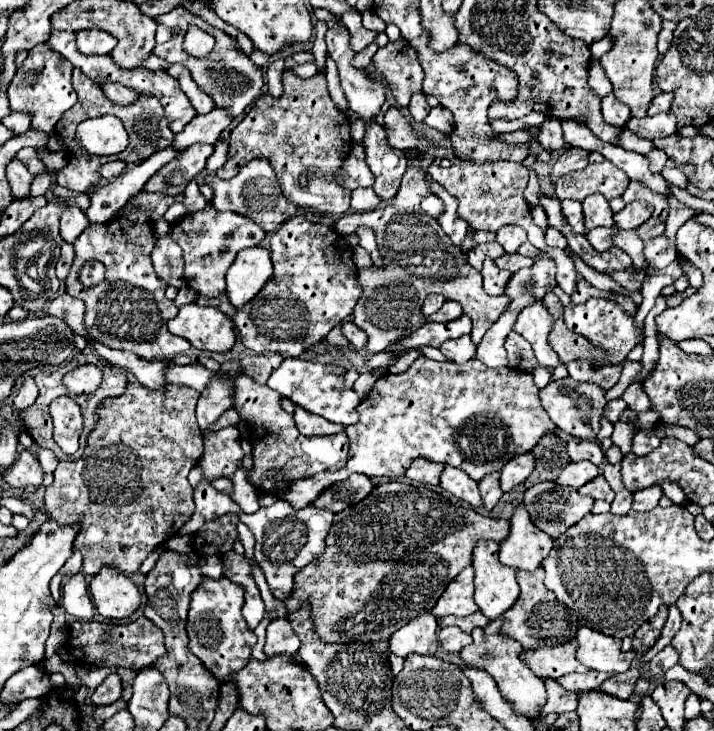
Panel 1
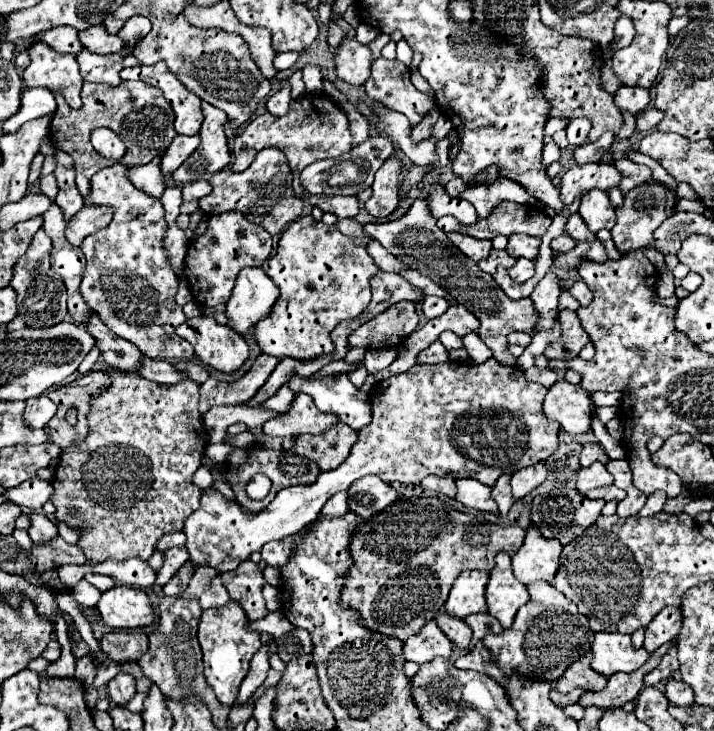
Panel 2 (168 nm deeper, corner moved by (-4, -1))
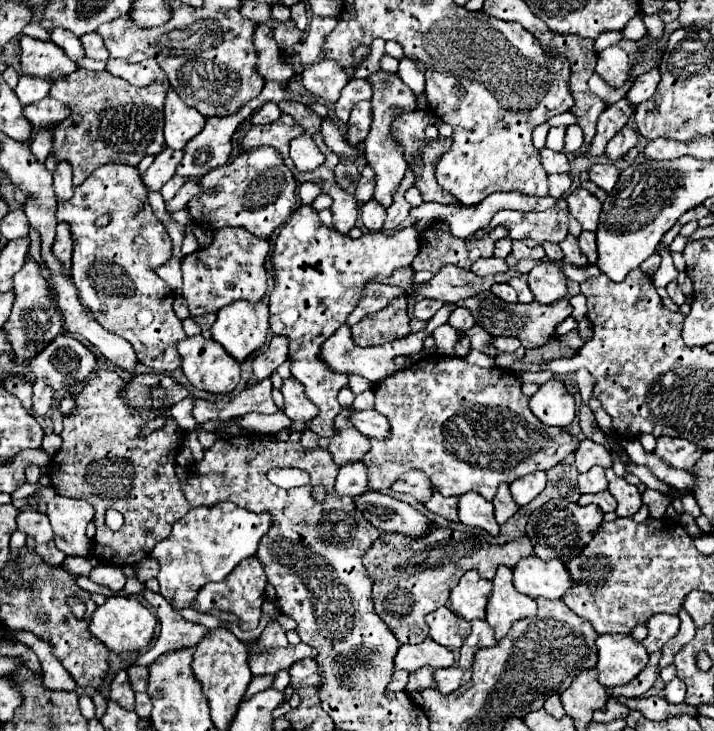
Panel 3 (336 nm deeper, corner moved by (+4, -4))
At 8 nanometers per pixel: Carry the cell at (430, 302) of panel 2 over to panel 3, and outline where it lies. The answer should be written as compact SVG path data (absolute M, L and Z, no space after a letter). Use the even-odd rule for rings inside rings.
M424 298L424 300L418 300L418 302L416 302L416 306L414 306L414 316L416 316L418 320L430 320L440 308L442 308L442 306L440 306L440 300L428 300L428 298Z

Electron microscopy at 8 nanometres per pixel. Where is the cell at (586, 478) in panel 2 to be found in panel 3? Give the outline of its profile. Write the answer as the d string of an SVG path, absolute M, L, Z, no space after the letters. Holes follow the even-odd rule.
M594 466L592 470L578 476L578 488L582 494L594 494L608 490L608 480L604 476L604 468Z

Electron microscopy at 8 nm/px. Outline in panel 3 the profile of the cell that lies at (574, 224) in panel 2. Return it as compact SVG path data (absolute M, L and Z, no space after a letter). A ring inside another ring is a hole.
M568 234L564 242L560 242L560 248L564 250L564 260L562 262L568 262L572 266L586 266L588 264L586 256L582 254L582 250L578 246L578 238L574 238L572 234Z

